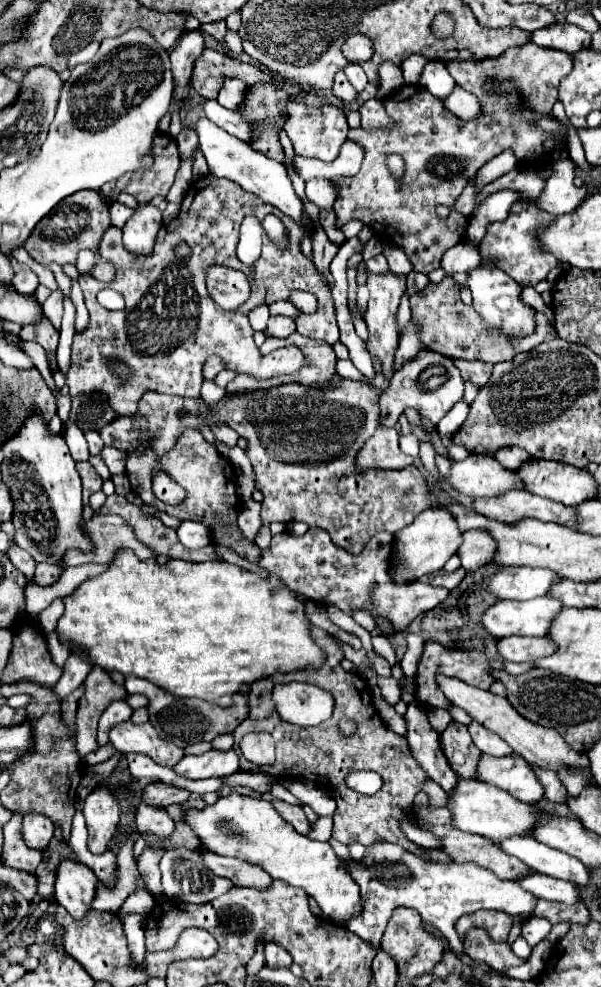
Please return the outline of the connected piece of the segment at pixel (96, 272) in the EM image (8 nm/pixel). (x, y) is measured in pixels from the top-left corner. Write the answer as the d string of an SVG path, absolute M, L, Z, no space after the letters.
M97 256L95 266L91 270L91 276L95 276L97 280L103 280L103 284L107 284L107 282L111 282L115 278L115 268L111 266L111 262L107 262L101 256Z

